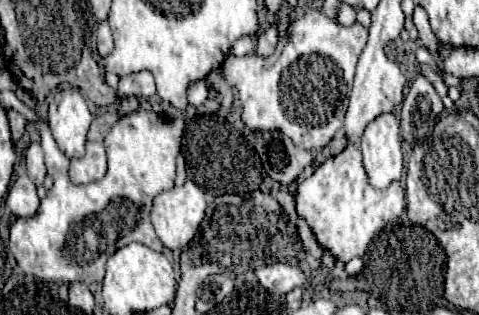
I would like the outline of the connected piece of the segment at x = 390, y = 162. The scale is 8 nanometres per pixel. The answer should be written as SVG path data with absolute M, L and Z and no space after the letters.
M380 114L372 120L362 136L364 168L372 186L384 188L402 176L402 144L394 114Z

